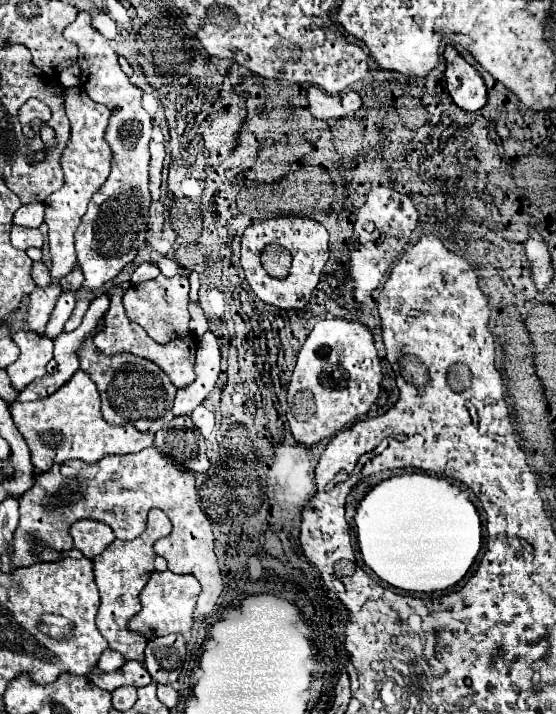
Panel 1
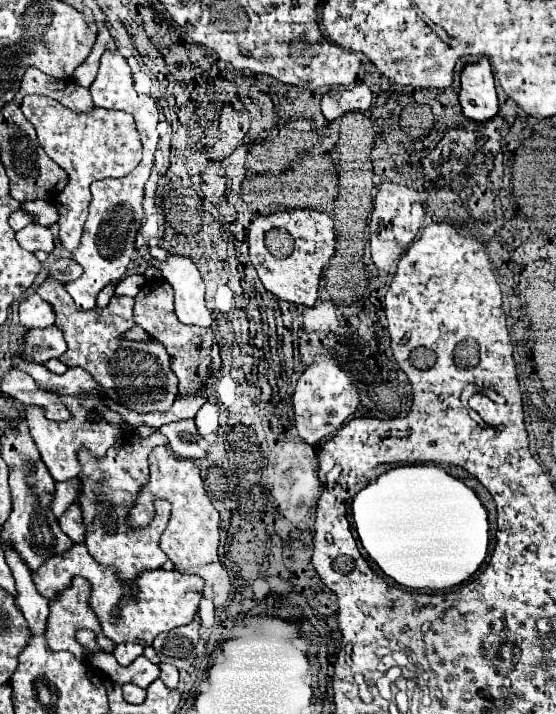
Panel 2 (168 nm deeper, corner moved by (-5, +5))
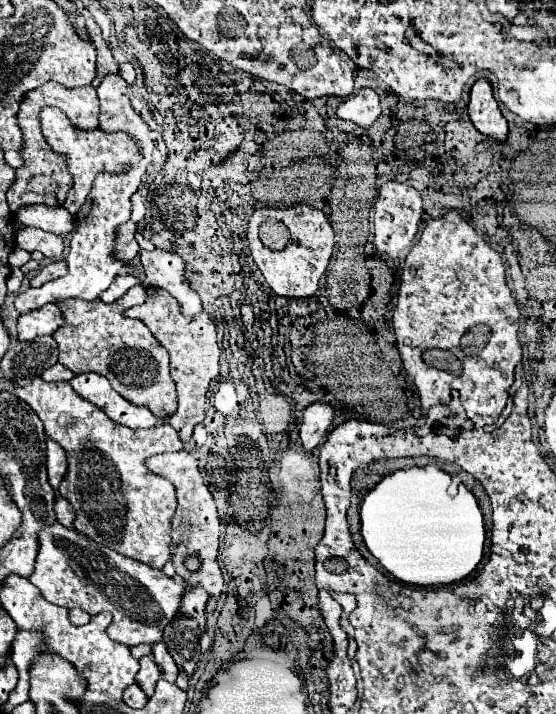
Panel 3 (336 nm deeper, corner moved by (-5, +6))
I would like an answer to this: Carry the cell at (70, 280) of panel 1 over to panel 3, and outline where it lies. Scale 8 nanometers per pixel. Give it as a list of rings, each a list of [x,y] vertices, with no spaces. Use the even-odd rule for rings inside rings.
[[[65,261],[49,263],[49,265],[45,265],[45,267],[31,279],[31,287],[41,287],[43,283],[53,281],[53,279],[57,279],[57,277],[63,277],[65,273],[67,273],[67,265],[65,265]]]

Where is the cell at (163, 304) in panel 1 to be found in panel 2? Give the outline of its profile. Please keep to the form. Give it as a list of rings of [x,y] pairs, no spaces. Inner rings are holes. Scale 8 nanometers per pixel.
[[[149,280],[145,286],[141,286],[141,294],[135,296],[135,308],[133,308],[135,322],[147,330],[157,342],[161,342],[169,356],[173,358],[171,368],[179,378],[179,394],[191,394],[205,382],[209,376],[209,362],[211,362],[211,344],[213,344],[213,332],[209,328],[197,328],[181,324],[175,310],[173,310],[173,290],[169,290],[169,282],[165,280]]]

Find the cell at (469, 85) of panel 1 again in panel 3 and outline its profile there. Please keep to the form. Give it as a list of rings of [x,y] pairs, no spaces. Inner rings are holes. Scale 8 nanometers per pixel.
[[[479,79],[473,85],[467,111],[469,111],[469,117],[471,117],[471,121],[473,121],[473,125],[477,127],[479,133],[493,137],[499,143],[507,141],[509,125],[507,125],[507,119],[499,111],[499,105],[493,97],[489,81]]]

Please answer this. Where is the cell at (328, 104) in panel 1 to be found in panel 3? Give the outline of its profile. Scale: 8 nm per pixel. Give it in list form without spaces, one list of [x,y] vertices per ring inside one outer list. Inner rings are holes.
[[[361,89],[355,95],[343,97],[343,101],[335,113],[341,119],[353,121],[355,125],[359,125],[363,129],[369,129],[381,117],[379,95],[373,89]]]

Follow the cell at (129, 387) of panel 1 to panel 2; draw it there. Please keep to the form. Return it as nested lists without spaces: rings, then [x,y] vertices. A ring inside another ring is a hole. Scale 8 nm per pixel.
[[[47,278],[39,288],[37,294],[51,302],[57,326],[65,334],[67,352],[59,356],[59,360],[67,366],[81,366],[87,370],[97,384],[101,384],[105,396],[127,410],[145,414],[145,412],[165,412],[173,406],[177,392],[177,376],[171,370],[171,358],[165,346],[157,340],[145,342],[129,342],[123,340],[121,334],[127,332],[133,322],[133,298],[127,296],[113,296],[111,302],[101,310],[81,312],[75,308],[73,298],[67,294],[65,284],[53,282]]]

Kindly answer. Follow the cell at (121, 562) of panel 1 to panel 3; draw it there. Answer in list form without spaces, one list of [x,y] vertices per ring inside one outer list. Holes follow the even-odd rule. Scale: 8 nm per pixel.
[[[35,377],[33,383],[17,387],[15,395],[35,409],[47,437],[67,453],[67,473],[59,485],[59,495],[75,509],[73,527],[125,557],[161,569],[171,559],[171,519],[177,509],[177,497],[175,485],[151,473],[145,461],[157,453],[181,451],[183,443],[177,431],[171,425],[155,425],[151,429],[117,425],[63,381],[47,383]]]

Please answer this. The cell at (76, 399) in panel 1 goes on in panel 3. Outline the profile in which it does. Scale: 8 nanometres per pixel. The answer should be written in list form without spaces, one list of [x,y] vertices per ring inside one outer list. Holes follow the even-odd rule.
[[[47,439],[47,477],[53,489],[59,487],[65,471],[67,471],[65,451],[59,447],[59,443]]]

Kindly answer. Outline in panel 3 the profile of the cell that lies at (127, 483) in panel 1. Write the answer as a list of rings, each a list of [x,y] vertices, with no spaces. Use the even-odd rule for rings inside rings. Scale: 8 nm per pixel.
[[[179,451],[179,453],[161,453],[153,455],[147,461],[147,467],[173,481],[177,489],[177,511],[173,517],[173,541],[171,541],[171,559],[175,563],[177,575],[181,575],[189,585],[199,585],[203,587],[211,597],[219,597],[223,591],[223,575],[217,563],[217,547],[219,547],[219,517],[217,517],[217,507],[213,501],[213,495],[209,493],[207,485],[203,483],[203,477],[197,469],[197,461],[191,453]],[[187,555],[197,555],[201,557],[203,565],[197,573],[189,573],[183,565],[183,559]]]

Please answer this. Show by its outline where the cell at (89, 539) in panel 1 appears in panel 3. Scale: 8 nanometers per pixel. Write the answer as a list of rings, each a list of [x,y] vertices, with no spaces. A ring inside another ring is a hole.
[[[55,495],[55,517],[61,525],[65,527],[73,527],[73,519],[75,519],[75,511],[69,505],[69,501],[61,495]]]

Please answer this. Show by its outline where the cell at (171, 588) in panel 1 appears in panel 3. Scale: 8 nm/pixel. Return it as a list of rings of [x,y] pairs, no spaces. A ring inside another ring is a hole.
[[[57,521],[41,529],[37,533],[37,541],[39,553],[29,581],[45,595],[47,601],[67,609],[81,607],[89,615],[101,611],[113,613],[113,623],[109,625],[107,633],[113,641],[123,645],[153,645],[161,639],[163,627],[179,609],[185,589],[183,583],[167,577],[159,569],[119,555],[117,551],[91,541],[77,529],[63,527]]]

